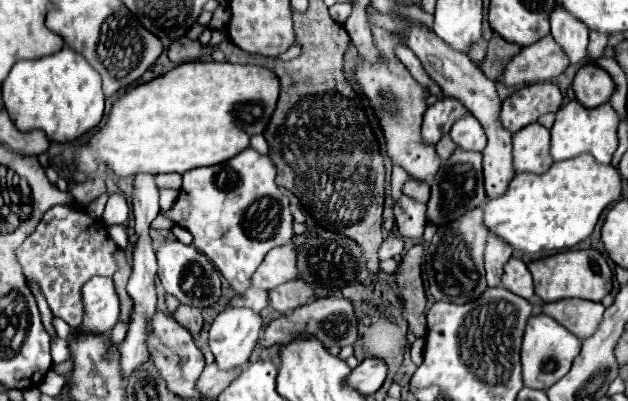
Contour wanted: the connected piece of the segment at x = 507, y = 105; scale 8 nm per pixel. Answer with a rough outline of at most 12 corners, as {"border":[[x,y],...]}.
{"border":[[553,82],[525,86],[502,102],[501,123],[514,134],[557,112]]}

